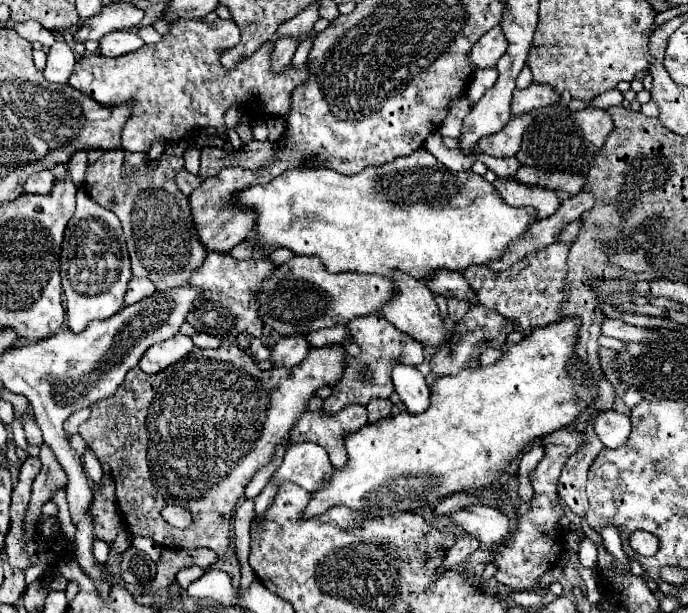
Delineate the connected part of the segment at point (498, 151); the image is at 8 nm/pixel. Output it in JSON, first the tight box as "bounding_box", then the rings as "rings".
{"bounding_box":[478,114,532,156],"rings":[[[530,114],[512,118],[504,130],[480,140],[480,144],[478,144],[480,152],[490,154],[490,156],[516,156],[516,152],[520,150],[520,140],[522,140],[524,128],[530,122],[532,122]]]}

